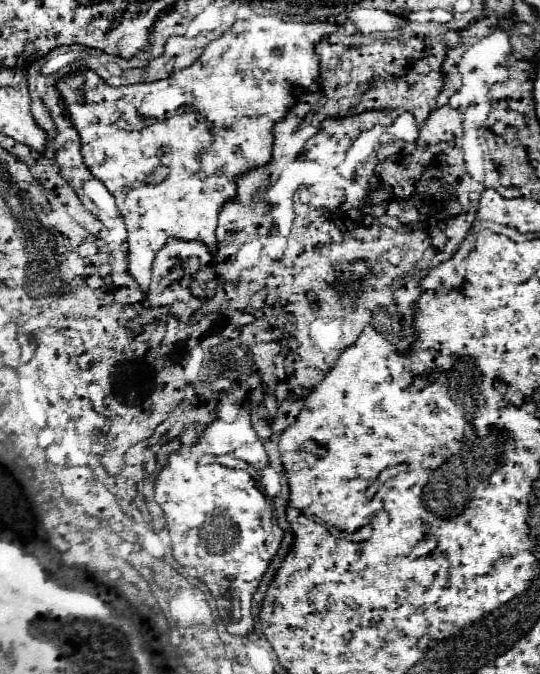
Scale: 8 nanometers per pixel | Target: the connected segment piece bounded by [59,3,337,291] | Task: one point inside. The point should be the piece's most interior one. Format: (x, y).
(268, 56)

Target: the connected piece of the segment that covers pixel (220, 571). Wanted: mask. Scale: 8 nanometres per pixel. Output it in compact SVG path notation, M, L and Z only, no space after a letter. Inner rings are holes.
M243 401L239 415L233 423L225 423L223 419L215 419L213 423L207 425L207 429L203 431L201 439L189 447L187 457L183 457L181 453L171 453L167 457L165 467L157 473L155 479L155 501L161 505L165 519L167 519L167 529L173 541L173 557L179 565L183 567L197 567L201 569L201 579L205 577L205 573L217 573L221 577L229 579L229 587L227 589L237 589L239 593L239 607L235 607L235 615L225 615L225 623L227 623L227 631L233 635L247 635L253 629L253 617L251 617L251 599L253 593L257 591L263 573L267 571L271 559L275 557L275 553L279 551L281 539L283 539L283 529L277 523L275 517L275 509L273 509L273 501L269 495L265 495L263 491L257 491L259 481L241 469L231 469L231 467L221 467L217 463L203 463L205 455L233 455L243 459L245 463L249 463L253 469L263 469L269 463L269 457L265 453L263 443L259 441L253 423L249 419L249 403Z

